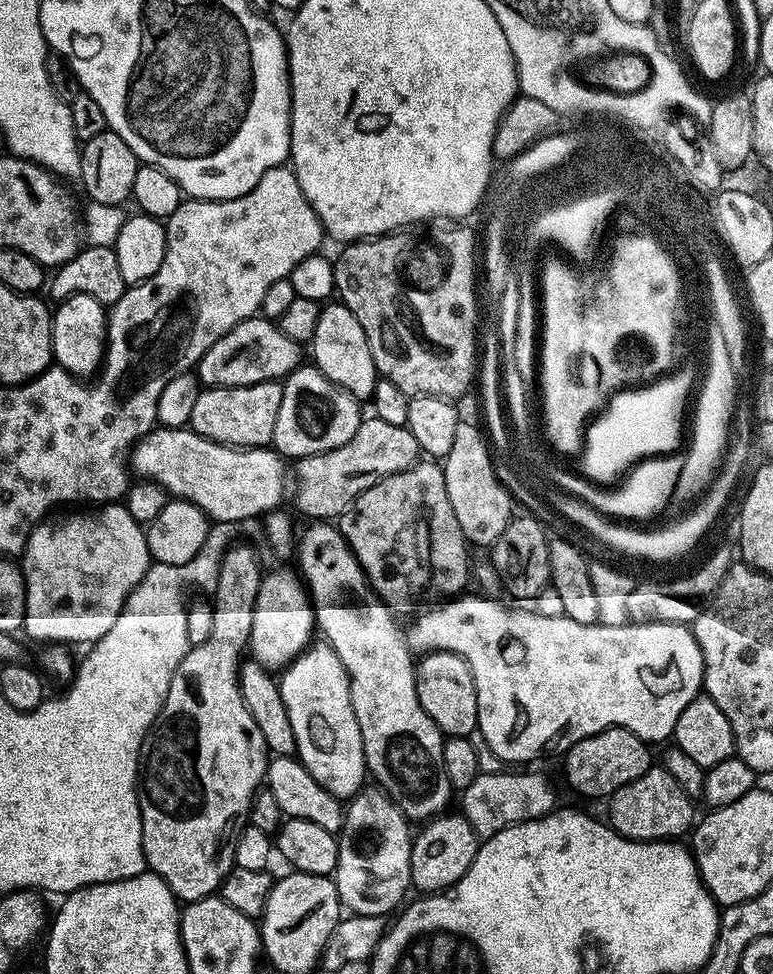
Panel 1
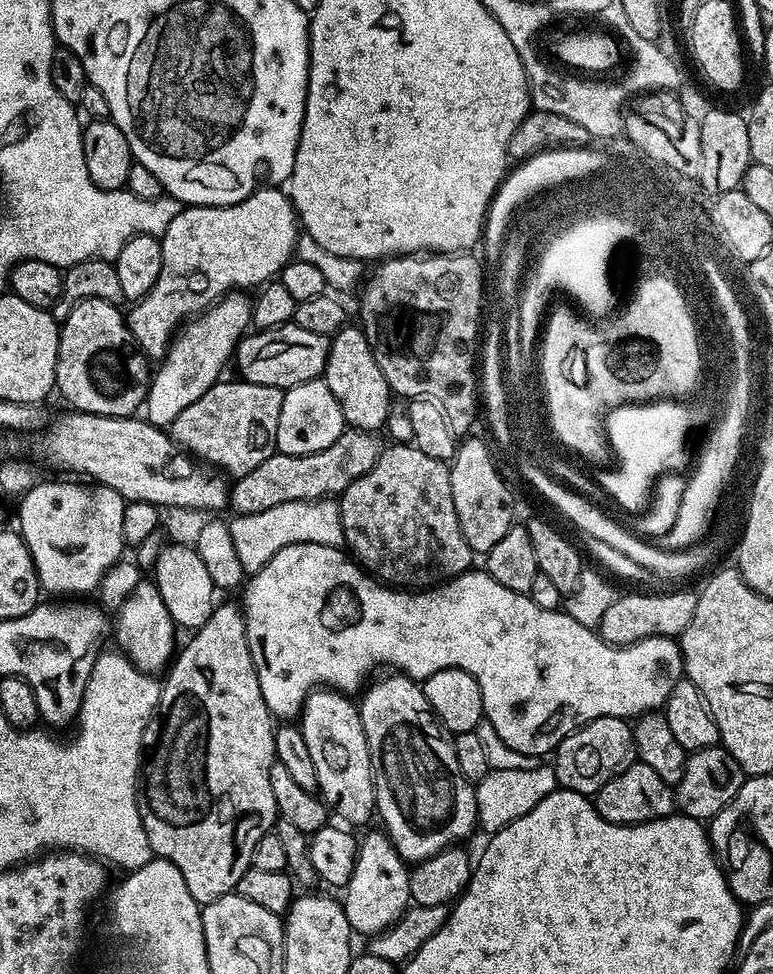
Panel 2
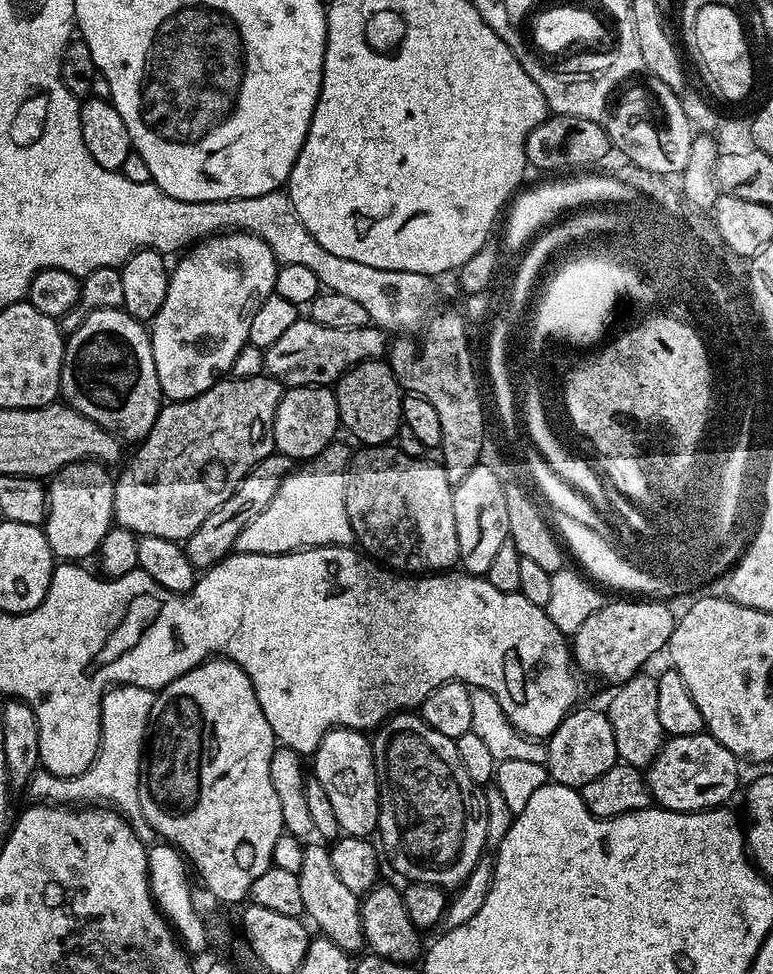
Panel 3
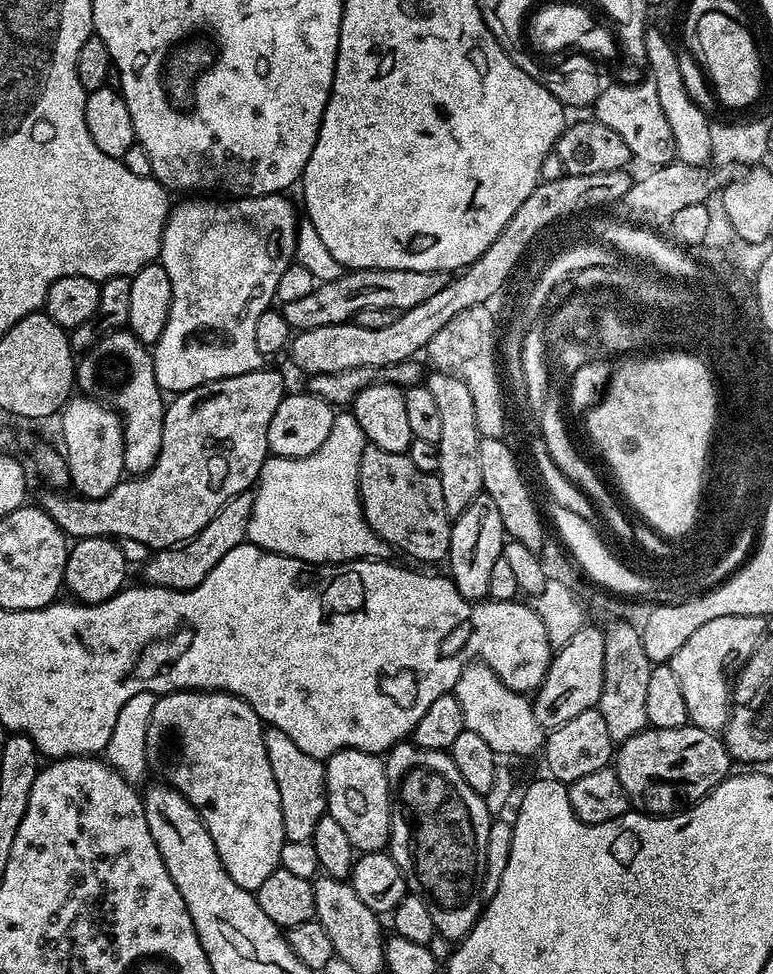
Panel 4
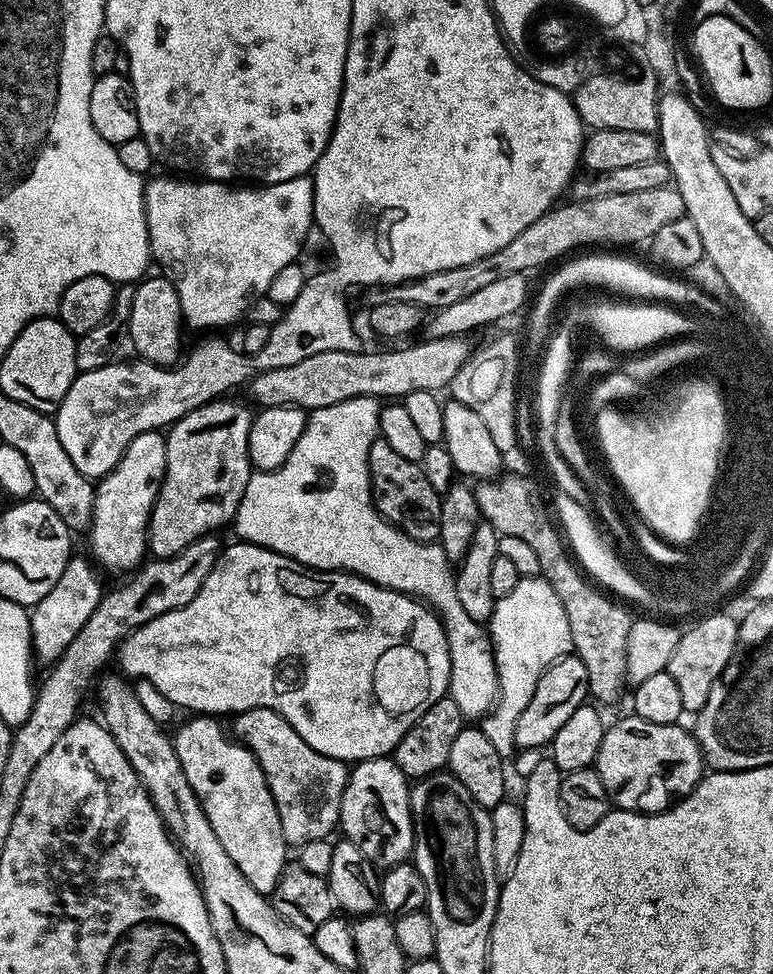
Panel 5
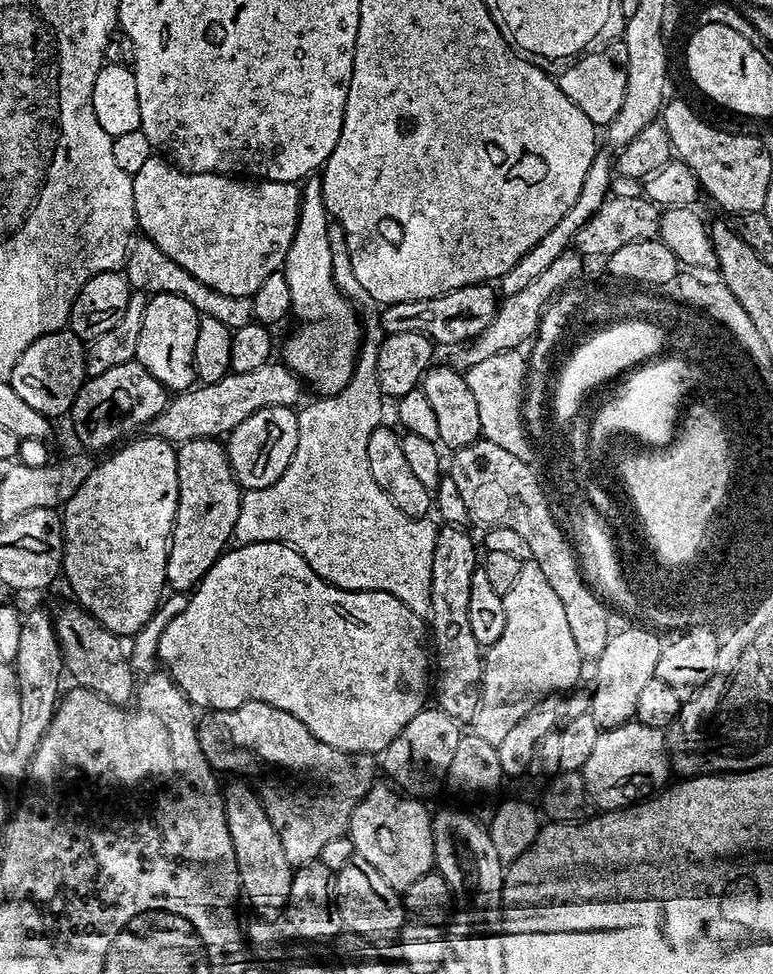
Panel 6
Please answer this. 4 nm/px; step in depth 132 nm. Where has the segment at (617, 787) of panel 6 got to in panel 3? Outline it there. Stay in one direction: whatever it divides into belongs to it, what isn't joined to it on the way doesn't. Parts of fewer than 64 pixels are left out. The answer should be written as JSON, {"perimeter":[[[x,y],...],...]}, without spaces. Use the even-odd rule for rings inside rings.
{"perimeter":[[[707,731],[689,736],[674,736],[665,739],[660,752],[646,769],[648,788],[652,791],[653,801],[661,808],[667,808],[669,812],[706,812],[713,808],[727,805],[728,799],[736,792],[740,784],[741,761],[737,760],[722,742],[718,742]]]}

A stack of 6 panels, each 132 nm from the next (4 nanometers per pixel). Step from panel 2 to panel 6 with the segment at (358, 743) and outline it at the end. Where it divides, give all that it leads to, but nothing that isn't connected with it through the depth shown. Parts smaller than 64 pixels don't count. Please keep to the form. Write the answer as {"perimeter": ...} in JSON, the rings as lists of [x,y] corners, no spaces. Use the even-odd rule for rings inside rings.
{"perimeter":[[[373,783],[372,787],[352,810],[348,832],[352,838],[355,855],[370,862],[391,888],[403,893],[427,872],[433,871],[436,863],[433,813],[421,799],[413,798],[387,783]],[[388,787],[388,788],[387,788]]]}

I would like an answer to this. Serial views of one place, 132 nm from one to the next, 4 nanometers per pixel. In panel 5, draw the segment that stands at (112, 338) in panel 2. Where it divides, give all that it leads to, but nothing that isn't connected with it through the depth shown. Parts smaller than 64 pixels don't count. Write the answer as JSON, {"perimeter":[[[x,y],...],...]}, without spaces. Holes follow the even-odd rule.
{"perimeter":[[[159,431],[143,432],[128,444],[124,457],[95,485],[96,497],[92,507],[92,526],[86,533],[88,544],[92,547],[90,556],[105,573],[120,572],[131,574],[145,563],[148,552],[148,519],[152,516],[152,507],[166,474],[166,439]]]}

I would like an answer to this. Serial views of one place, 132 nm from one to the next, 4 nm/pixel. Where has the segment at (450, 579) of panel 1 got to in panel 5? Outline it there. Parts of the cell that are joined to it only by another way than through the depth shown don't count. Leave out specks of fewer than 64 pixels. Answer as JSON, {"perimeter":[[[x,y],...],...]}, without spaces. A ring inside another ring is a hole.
{"perimeter":[[[378,438],[368,451],[368,469],[372,479],[372,500],[380,515],[418,542],[430,544],[439,541],[442,522],[441,493],[436,492],[434,486],[430,486],[419,463],[400,457],[390,447],[390,442]]]}

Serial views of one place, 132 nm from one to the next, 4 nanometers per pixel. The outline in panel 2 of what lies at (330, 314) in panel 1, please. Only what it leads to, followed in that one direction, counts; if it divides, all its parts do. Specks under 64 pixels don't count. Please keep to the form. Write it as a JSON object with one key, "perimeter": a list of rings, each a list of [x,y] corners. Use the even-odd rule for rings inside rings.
{"perimeter":[[[345,326],[331,337],[328,361],[322,379],[330,394],[338,398],[338,406],[342,410],[347,427],[373,434],[379,433],[384,428],[394,403],[394,393],[386,382],[386,374],[382,374],[378,366],[375,351],[364,337],[363,328]]]}

